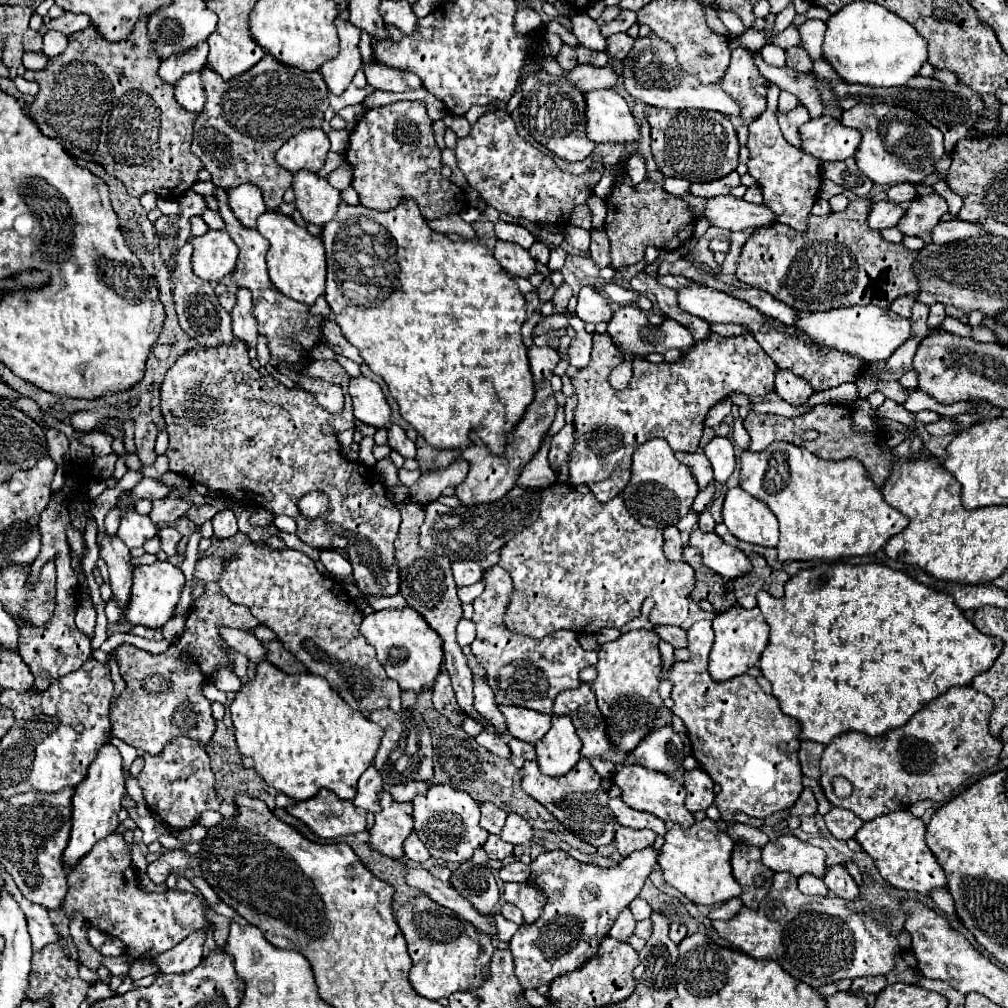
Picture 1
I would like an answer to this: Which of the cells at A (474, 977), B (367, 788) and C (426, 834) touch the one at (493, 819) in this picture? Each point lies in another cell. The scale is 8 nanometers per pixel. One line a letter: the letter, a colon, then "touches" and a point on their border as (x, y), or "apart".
A: apart
B: apart
C: touches (479, 820)

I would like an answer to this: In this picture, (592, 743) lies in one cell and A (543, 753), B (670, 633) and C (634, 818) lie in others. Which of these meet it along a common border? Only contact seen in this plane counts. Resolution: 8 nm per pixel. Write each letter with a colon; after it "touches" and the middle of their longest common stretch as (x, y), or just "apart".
A: touches (574, 728)
B: apart
C: apart

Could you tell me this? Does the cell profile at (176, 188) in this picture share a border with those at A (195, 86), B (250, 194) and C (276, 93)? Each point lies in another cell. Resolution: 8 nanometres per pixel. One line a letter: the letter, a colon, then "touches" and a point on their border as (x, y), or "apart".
A: touches (179, 103)
B: apart
C: touches (191, 142)

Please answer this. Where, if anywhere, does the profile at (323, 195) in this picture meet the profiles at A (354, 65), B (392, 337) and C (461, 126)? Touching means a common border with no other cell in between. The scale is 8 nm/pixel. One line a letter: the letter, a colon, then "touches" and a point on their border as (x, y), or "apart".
A: apart
B: touches (334, 215)
C: apart

